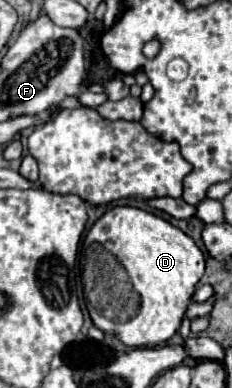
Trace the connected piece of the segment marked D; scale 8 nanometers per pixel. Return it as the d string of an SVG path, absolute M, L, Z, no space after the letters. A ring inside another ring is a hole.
M137 207L109 209L107 213L103 213L103 217L95 221L91 231L87 233L87 239L101 243L117 257L141 297L141 307L137 315L127 323L109 321L93 309L91 319L95 327L105 333L113 333L121 339L121 343L129 347L157 347L173 337L181 325L195 285L205 271L205 259L195 241L187 237L181 229L173 227L169 221Z

